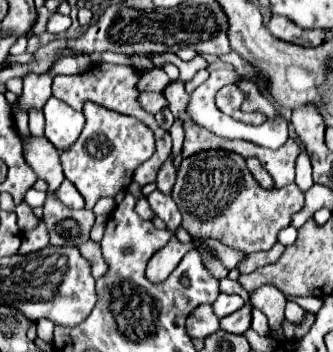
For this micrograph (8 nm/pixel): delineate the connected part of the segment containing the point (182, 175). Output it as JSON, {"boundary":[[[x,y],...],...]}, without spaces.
{"boundary":[[[206,150],[198,152],[186,160],[182,160],[182,166],[176,176],[176,186],[172,190],[172,198],[178,204],[182,212],[182,228],[192,236],[192,238],[218,238],[226,246],[232,246],[244,254],[260,252],[260,250],[270,250],[276,244],[276,234],[290,224],[290,216],[298,212],[304,204],[304,192],[296,186],[284,186],[284,188],[260,188],[256,180],[250,176],[246,162],[242,156],[226,150]]]}

